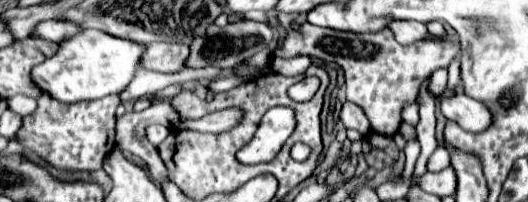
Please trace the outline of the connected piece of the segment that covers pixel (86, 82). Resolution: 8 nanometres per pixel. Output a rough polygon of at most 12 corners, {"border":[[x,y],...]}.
{"border":[[101,30],[63,40],[35,66],[61,102],[121,94],[145,44]]}

